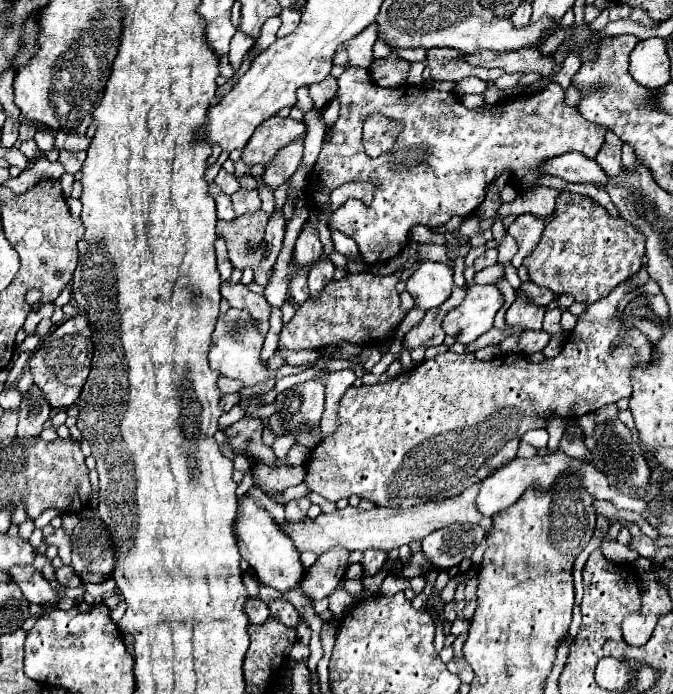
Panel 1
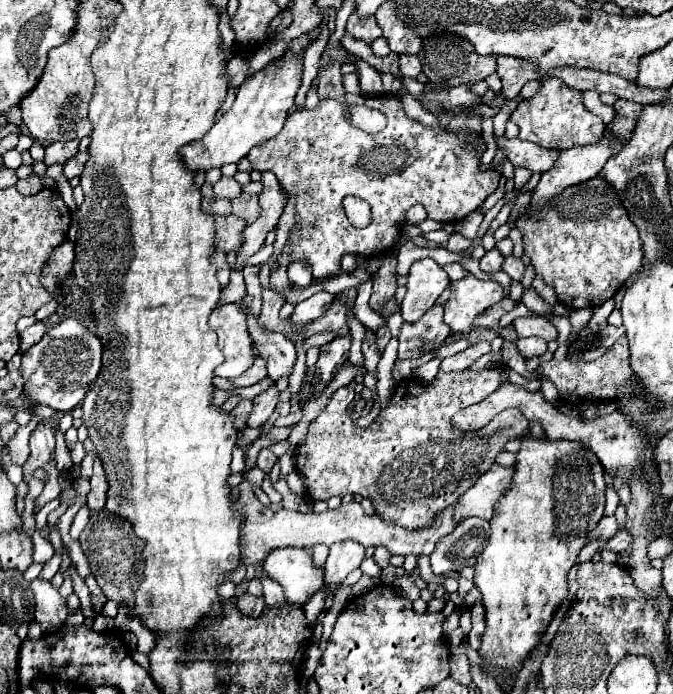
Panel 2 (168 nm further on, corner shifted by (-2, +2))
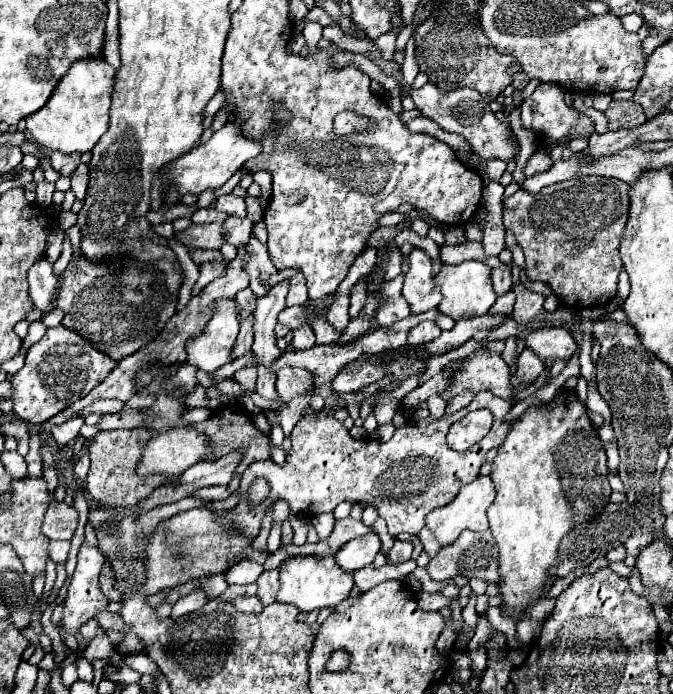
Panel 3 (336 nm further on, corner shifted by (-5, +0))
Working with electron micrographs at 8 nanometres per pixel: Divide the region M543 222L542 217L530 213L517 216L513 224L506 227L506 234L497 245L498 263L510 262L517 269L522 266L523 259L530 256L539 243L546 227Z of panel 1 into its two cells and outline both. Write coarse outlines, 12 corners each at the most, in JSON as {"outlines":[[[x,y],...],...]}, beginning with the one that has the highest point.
{"outlines":[[[530,213],[517,216],[506,233],[517,243],[511,264],[523,265],[546,225]],[[508,233],[497,245],[498,263],[511,262],[517,243]]]}

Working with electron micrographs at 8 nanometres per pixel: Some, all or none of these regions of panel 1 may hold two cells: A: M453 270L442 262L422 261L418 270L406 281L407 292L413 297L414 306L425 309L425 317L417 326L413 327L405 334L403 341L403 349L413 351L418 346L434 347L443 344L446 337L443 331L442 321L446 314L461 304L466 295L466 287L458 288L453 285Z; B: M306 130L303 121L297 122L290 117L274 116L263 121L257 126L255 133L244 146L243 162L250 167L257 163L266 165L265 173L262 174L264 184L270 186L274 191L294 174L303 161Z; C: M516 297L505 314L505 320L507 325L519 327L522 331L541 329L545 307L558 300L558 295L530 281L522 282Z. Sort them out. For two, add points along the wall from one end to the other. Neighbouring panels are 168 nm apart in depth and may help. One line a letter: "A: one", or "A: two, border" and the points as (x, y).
A: two, border (454, 286), (449, 295), (439, 305), (430, 307), (426, 311)
B: two, border (305, 133), (301, 133), (282, 147), (266, 165)
C: two, border (520, 291), (534, 303), (544, 307)

